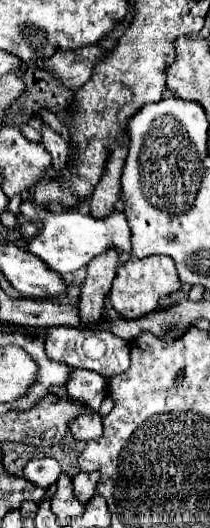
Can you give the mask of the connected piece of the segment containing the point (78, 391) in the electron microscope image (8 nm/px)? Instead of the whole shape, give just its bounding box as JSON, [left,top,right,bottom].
[67,370,107,410]

